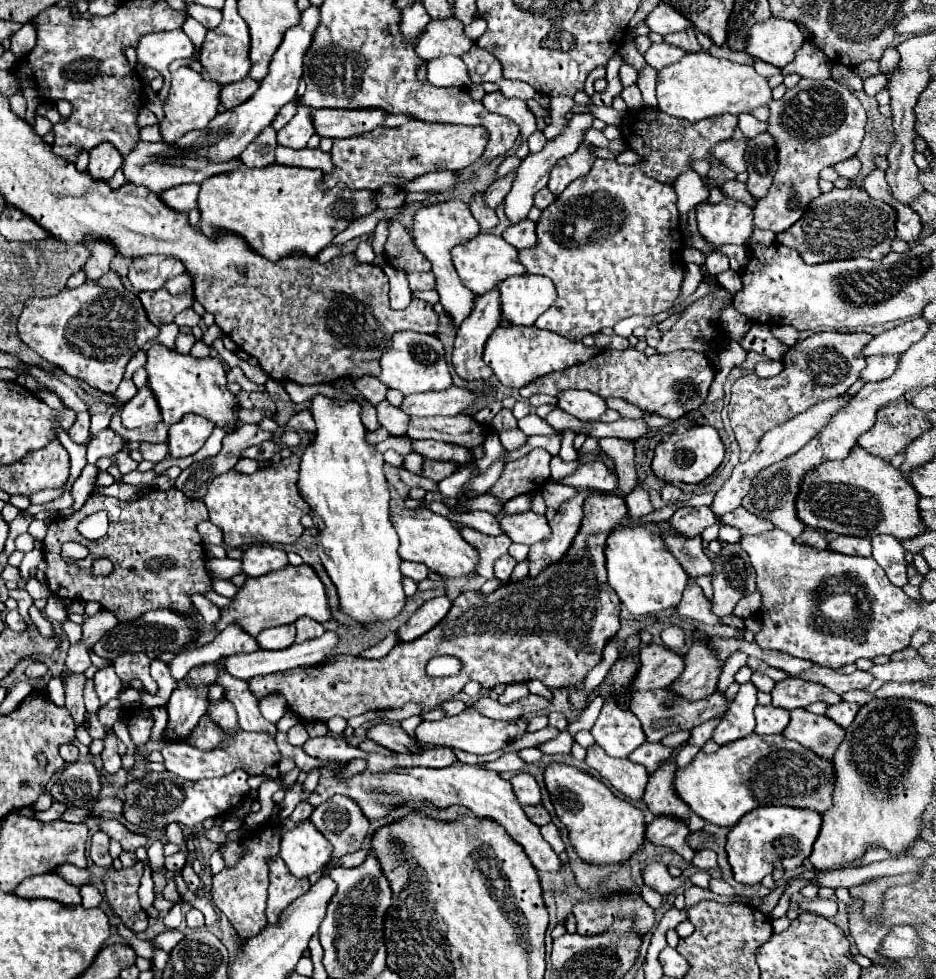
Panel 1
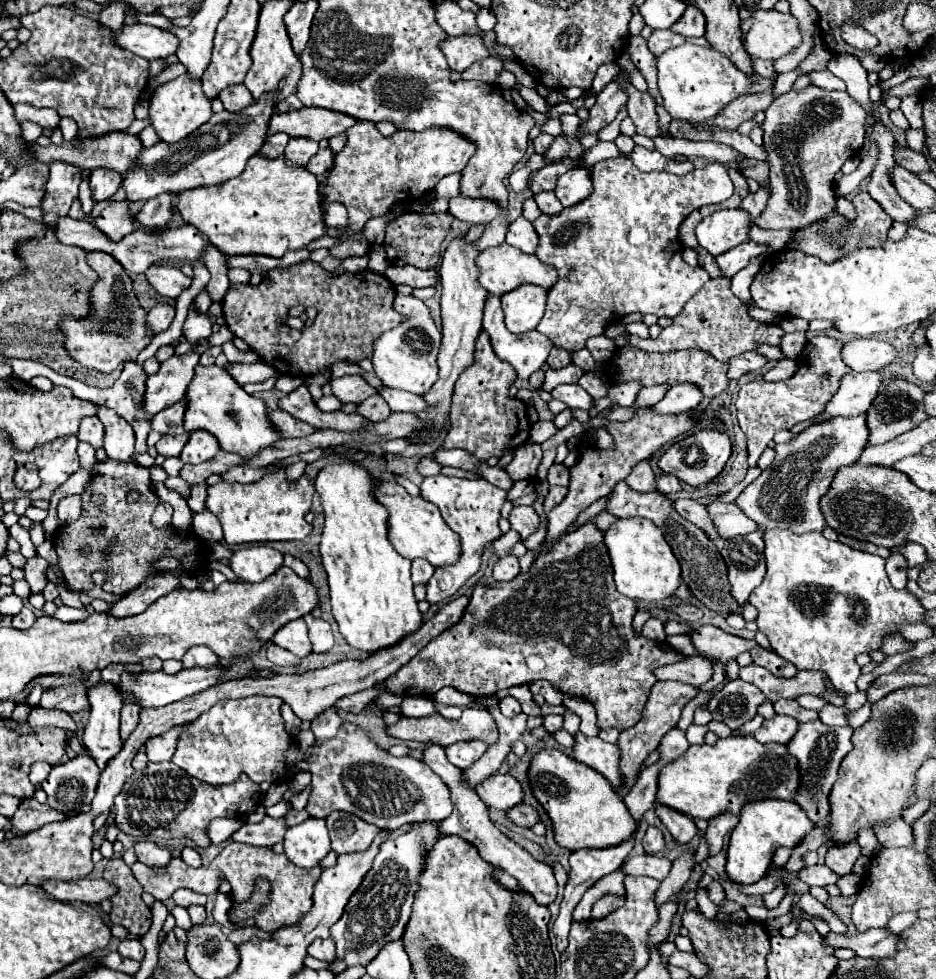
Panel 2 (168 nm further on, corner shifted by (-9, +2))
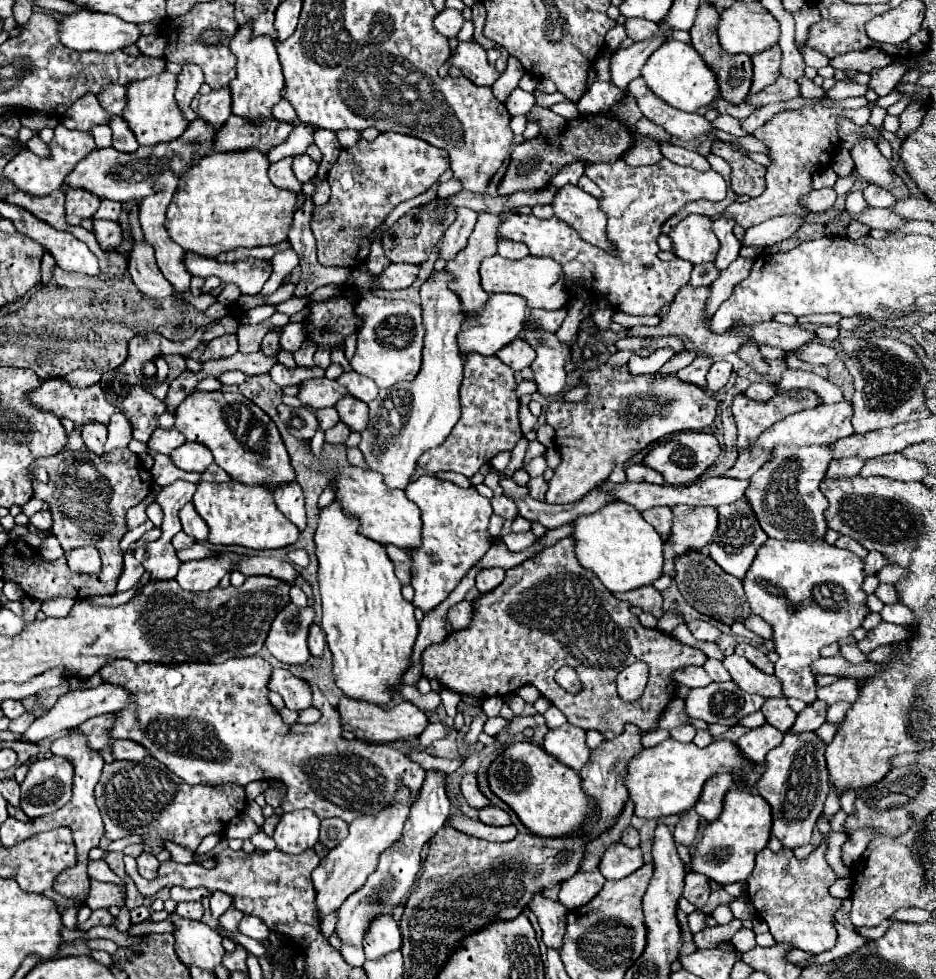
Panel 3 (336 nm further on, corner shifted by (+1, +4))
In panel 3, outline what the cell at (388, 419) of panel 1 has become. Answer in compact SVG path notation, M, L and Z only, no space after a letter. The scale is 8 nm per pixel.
M344 396L338 404L336 404L336 410L340 414L340 420L344 424L348 424L350 430L366 430L368 428L368 420L370 420L370 414L368 414L368 404L354 398L354 396Z

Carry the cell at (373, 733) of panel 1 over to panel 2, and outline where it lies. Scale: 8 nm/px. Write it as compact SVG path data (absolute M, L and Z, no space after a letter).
M428 746L426 752L424 752L424 762L428 764L428 768L430 768L434 774L438 774L438 776L444 780L444 784L446 784L448 790L450 790L452 804L454 804L452 814L450 814L446 820L442 820L442 824L440 824L442 832L444 832L444 834L452 834L452 836L460 836L460 838L468 840L472 846L478 848L480 856L482 856L486 862L490 862L492 866L496 866L496 868L508 872L510 876L514 876L514 878L522 884L522 888L524 888L528 894L532 894L532 898L534 898L538 904L548 906L550 902L554 902L554 900L556 900L556 878L554 878L554 874L552 874L552 868L550 868L546 862L536 860L530 852L526 852L522 846L518 846L516 842L512 842L506 834L502 834L502 832L494 826L494 822L488 818L488 808L486 808L486 804L478 798L478 794L476 794L472 788L468 788L468 784L462 782L462 770L448 762L448 758L446 758L446 754L444 754L444 748L442 748L442 746Z

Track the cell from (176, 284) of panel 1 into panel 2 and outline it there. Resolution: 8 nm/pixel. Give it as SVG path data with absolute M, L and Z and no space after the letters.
M174 266L148 268L144 274L146 274L148 284L164 298L178 298L180 292L190 288L192 284L192 280Z

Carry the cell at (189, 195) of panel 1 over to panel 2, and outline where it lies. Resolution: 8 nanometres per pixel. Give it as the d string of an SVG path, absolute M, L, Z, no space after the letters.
M160 194L158 198L148 200L134 216L134 230L140 230L140 226L152 226L152 230L162 228L172 216L172 194Z

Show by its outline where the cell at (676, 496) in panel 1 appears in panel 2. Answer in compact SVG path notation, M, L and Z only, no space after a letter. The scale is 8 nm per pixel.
M662 474L660 478L656 478L656 490L662 494L676 494L680 488L682 486L680 486L680 480L676 476Z

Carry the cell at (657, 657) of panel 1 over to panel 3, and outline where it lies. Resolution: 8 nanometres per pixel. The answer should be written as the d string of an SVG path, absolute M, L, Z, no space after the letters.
M686 666L674 672L674 682L676 684L684 684L688 688L700 688L700 686L708 686L712 682L712 678L706 674L706 670L702 666Z

